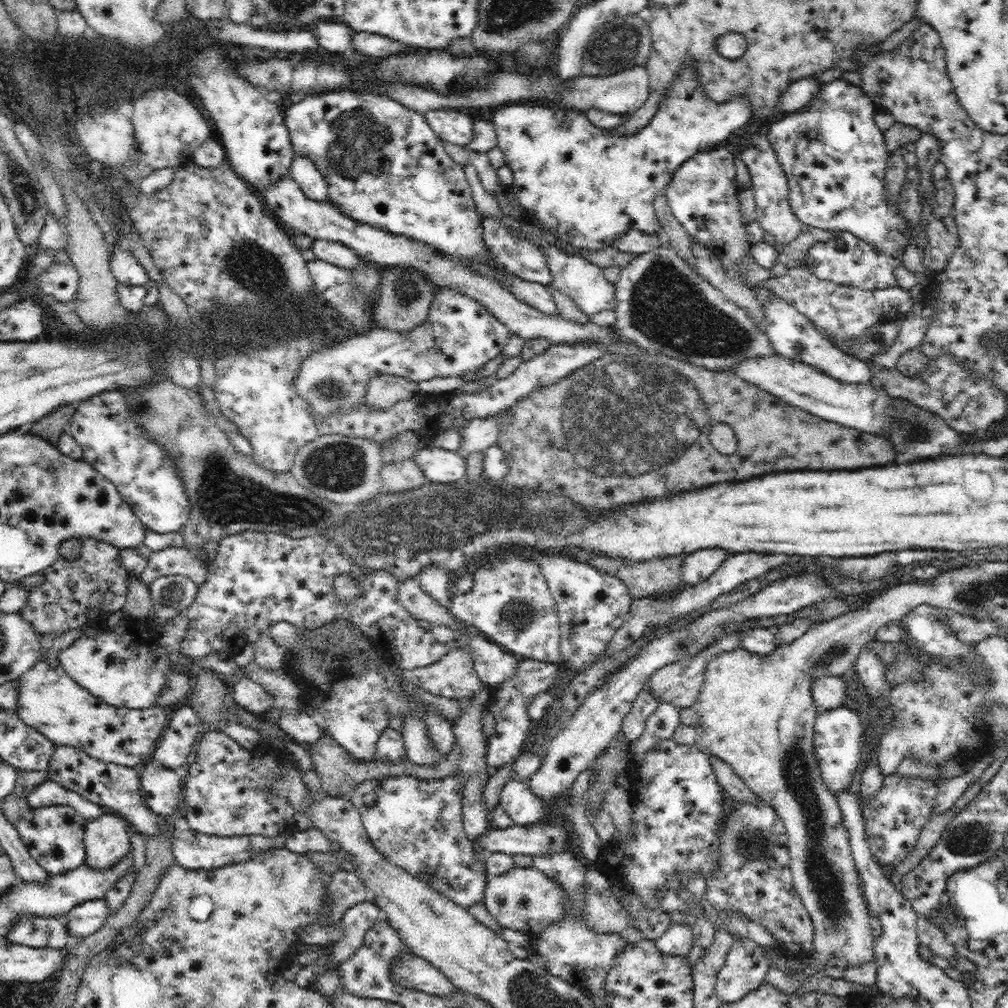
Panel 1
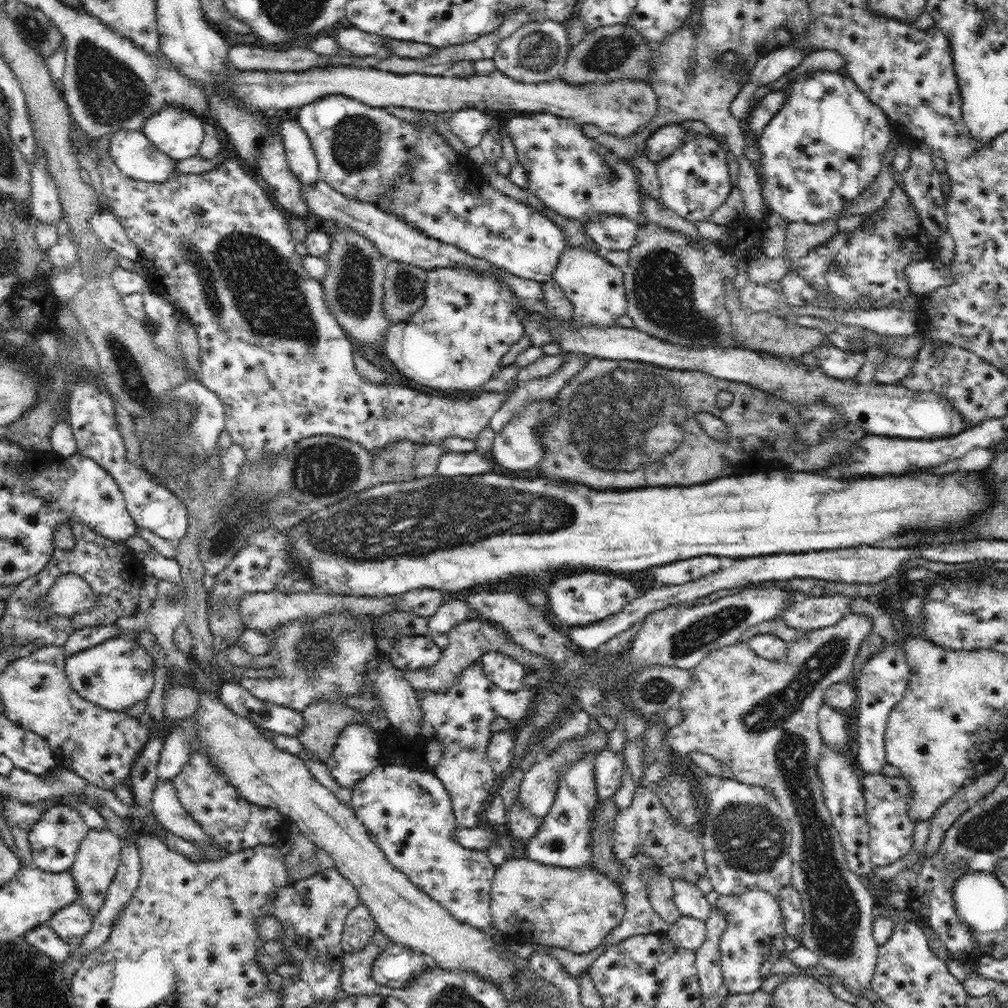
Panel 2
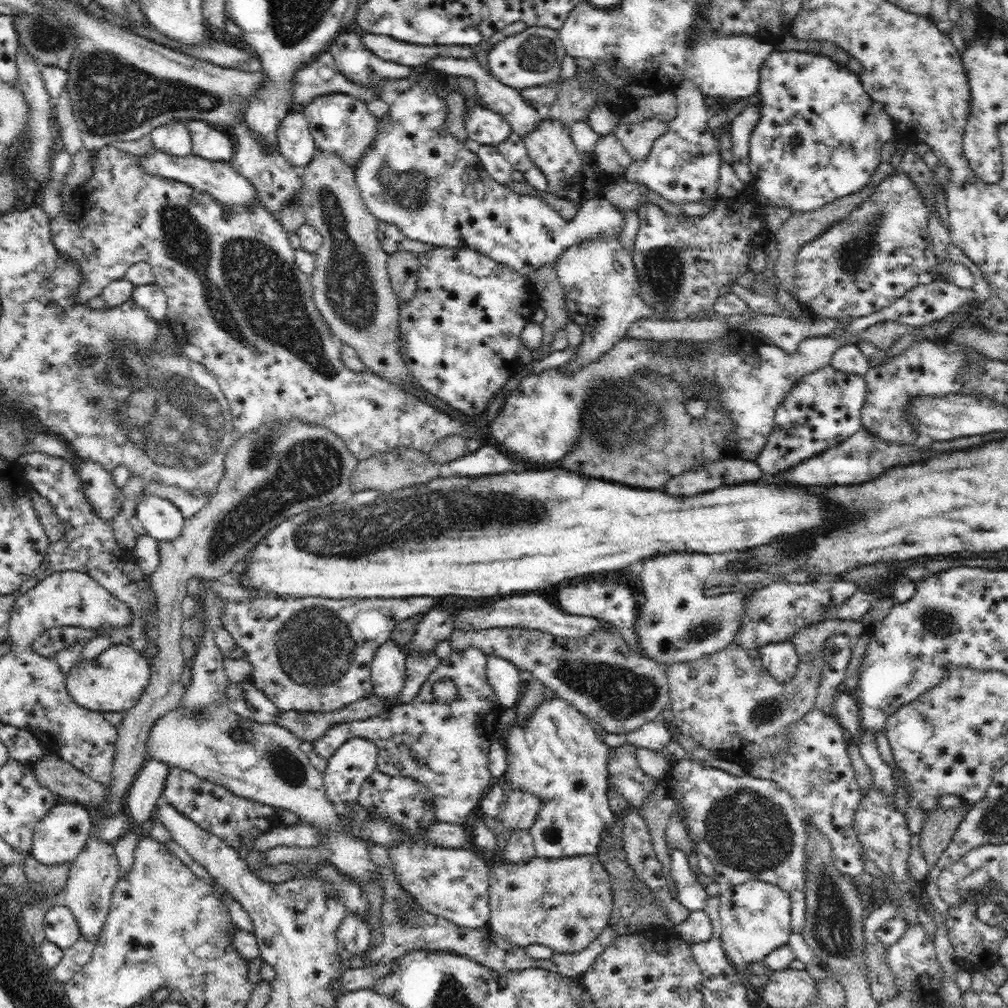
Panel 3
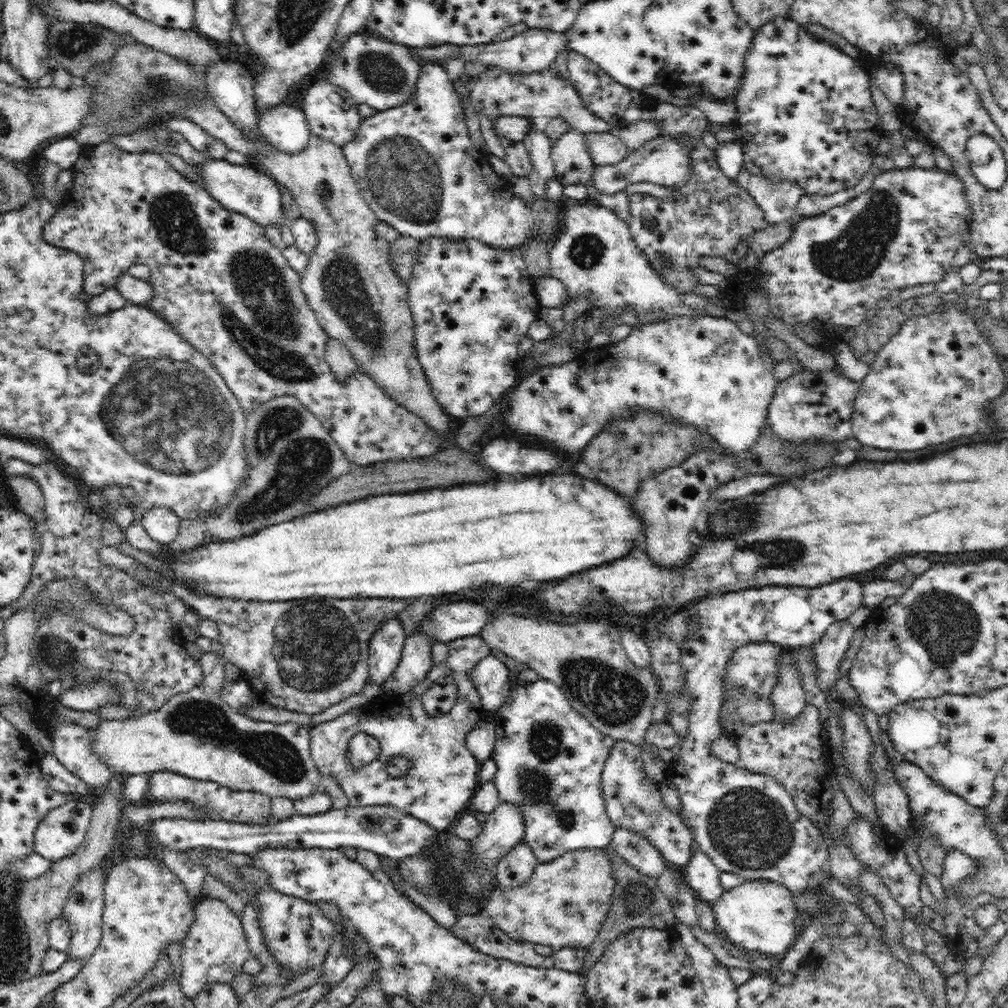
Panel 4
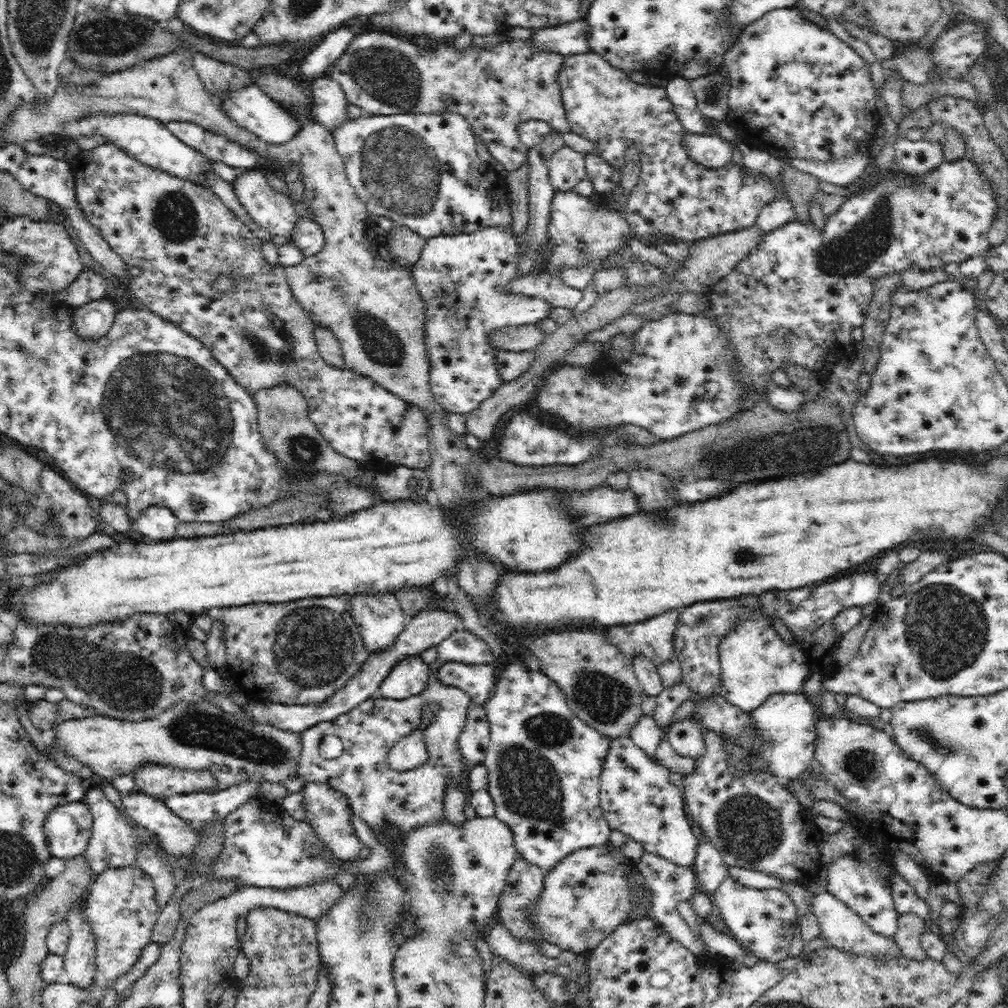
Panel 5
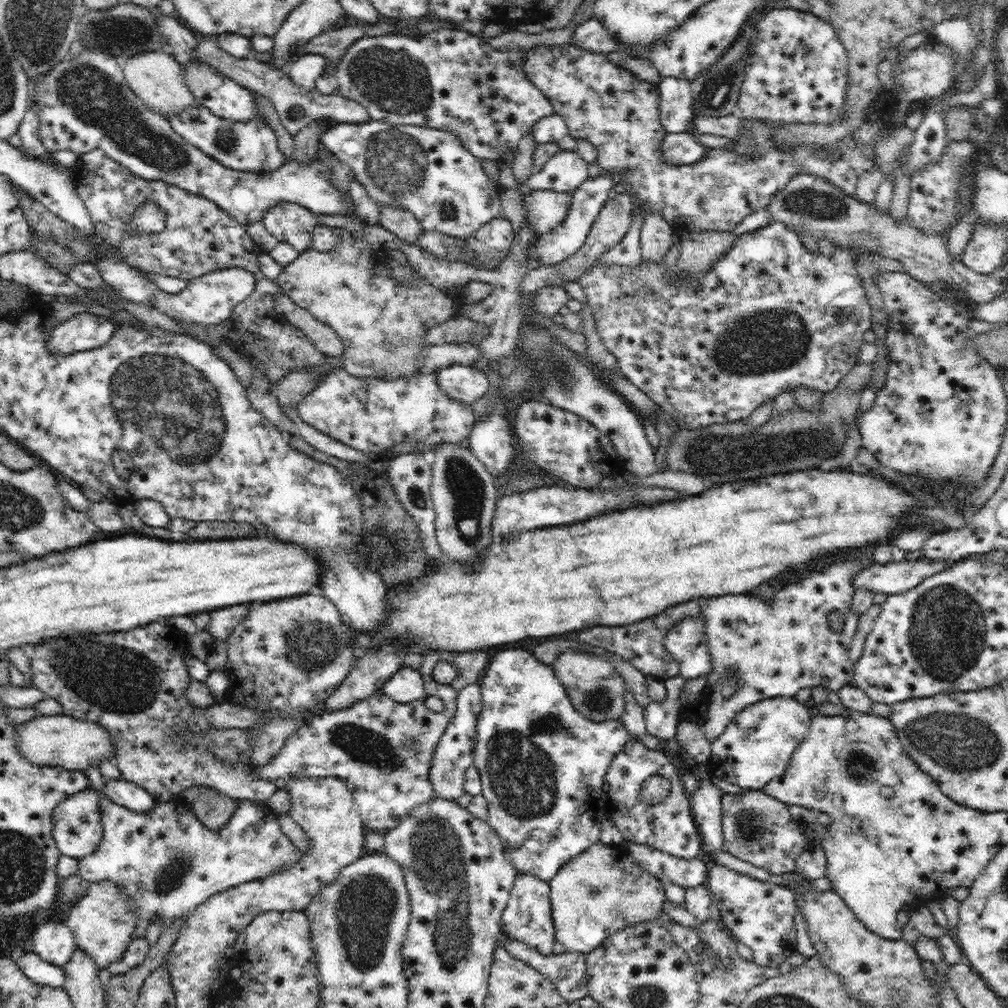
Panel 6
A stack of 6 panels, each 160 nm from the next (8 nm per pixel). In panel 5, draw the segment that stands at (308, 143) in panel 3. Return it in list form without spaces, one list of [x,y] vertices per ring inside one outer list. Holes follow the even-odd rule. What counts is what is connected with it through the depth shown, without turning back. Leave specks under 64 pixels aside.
[[[254,83],[230,91],[223,98],[223,101],[218,98],[217,102],[220,104],[223,112],[225,112],[235,124],[253,132],[258,138],[268,143],[277,145],[284,144],[300,130],[301,122],[296,118],[293,112],[282,108]]]

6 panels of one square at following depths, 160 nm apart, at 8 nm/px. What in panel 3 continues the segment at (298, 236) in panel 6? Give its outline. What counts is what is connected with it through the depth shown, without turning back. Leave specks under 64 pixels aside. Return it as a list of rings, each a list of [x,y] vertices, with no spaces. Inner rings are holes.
[[[157,149],[155,153],[138,156],[138,161],[140,161],[142,169],[150,175],[160,175],[160,177],[182,182],[192,188],[208,193],[208,195],[212,195],[215,200],[220,201],[226,207],[226,211],[231,207],[260,203],[260,197],[258,197],[254,185],[240,175],[238,171],[230,167],[226,161],[211,161],[194,153],[190,153],[185,157],[174,156],[173,154],[162,152],[160,149]]]

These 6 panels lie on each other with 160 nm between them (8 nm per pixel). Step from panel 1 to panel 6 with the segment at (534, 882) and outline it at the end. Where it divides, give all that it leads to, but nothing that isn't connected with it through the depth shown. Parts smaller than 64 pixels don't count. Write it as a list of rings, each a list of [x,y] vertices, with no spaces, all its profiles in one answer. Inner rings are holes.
[[[598,841],[570,858],[548,883],[556,942],[563,944],[566,952],[582,952],[585,956],[618,930],[638,922],[657,921],[667,899],[661,880],[644,870],[624,843],[616,846]]]

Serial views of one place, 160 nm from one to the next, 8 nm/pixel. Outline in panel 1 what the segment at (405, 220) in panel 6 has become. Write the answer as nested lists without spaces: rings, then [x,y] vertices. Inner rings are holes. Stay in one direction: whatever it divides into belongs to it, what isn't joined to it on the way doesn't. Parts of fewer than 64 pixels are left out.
[[[414,268],[387,269],[379,291],[380,298],[372,314],[374,318],[372,325],[385,330],[394,330],[395,333],[412,332],[414,328],[418,328],[427,319],[435,297],[430,280]]]

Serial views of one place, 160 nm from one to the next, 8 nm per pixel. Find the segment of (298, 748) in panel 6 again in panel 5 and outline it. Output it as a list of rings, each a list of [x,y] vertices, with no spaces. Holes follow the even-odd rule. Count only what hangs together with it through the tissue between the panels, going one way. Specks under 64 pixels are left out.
[[[458,628],[437,644],[436,660],[428,665],[430,673],[426,689],[407,699],[394,700],[375,695],[335,720],[323,721],[302,733],[302,754],[298,763],[299,776],[307,782],[329,784],[348,797],[356,817],[366,822],[375,832],[393,830],[393,836],[405,834],[419,826],[438,824],[444,816],[444,795],[450,783],[467,786],[470,770],[466,759],[460,755],[458,738],[468,718],[472,698],[460,688],[446,686],[438,680],[438,669],[446,662],[464,664],[492,664],[494,653],[482,637]],[[427,705],[436,707],[436,716],[430,724],[421,724],[422,710]],[[412,731],[424,733],[428,760],[415,769],[398,772],[388,767],[386,761],[392,746]],[[334,734],[344,745],[344,752],[336,758],[322,758],[319,746],[325,736]],[[244,781],[216,792],[176,793],[164,802],[176,816],[192,824],[204,826],[212,820],[224,820],[250,800],[260,788],[266,794],[271,788],[268,781]]]

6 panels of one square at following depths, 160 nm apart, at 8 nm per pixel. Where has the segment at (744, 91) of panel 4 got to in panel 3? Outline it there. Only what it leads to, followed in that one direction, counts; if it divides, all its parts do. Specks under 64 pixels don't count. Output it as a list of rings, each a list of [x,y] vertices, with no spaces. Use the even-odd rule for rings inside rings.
[[[776,47],[760,67],[760,76],[759,92],[756,94],[759,97],[757,104],[759,105],[760,116],[749,138],[749,160],[747,163],[750,183],[753,189],[760,191],[760,194],[769,201],[771,206],[787,208],[792,213],[796,213],[818,210],[818,208],[822,208],[826,204],[835,202],[838,198],[858,192],[872,182],[875,170],[882,161],[881,152],[884,143],[890,139],[895,139],[895,126],[884,105],[874,102],[864,90],[862,81],[860,81],[860,77],[855,71],[849,69],[847,65],[832,61],[828,55],[800,51],[786,52]]]

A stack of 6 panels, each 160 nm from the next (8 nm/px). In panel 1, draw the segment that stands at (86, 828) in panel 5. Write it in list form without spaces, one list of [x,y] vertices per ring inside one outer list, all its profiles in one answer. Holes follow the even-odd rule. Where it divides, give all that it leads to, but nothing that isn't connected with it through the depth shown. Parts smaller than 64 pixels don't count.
[[[56,805],[28,810],[15,826],[32,858],[52,875],[66,873],[85,864],[86,847],[83,841],[86,821],[72,806]]]

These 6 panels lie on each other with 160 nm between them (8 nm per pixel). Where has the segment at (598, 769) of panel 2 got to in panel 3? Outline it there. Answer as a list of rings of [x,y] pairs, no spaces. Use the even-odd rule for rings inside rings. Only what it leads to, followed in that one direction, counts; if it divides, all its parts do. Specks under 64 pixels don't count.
[[[630,743],[611,748],[608,759],[608,788],[616,787],[616,791],[622,793],[629,804],[638,810],[648,800],[656,783],[640,768],[636,752],[637,748]]]

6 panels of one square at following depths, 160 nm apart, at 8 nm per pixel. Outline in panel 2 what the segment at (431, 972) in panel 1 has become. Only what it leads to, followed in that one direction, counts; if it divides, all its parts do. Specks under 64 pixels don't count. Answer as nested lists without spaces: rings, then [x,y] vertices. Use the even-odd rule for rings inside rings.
[[[395,943],[376,958],[371,967],[371,978],[378,986],[400,988],[429,968],[420,954],[404,944]]]

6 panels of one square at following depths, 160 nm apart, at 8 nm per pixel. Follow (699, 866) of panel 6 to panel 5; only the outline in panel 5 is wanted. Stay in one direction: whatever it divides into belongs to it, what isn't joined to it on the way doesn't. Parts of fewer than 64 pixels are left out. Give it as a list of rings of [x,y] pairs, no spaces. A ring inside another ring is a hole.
[[[644,853],[643,856],[637,862],[636,869],[645,878],[643,884],[652,891],[650,912],[652,918],[656,919],[674,940],[681,942],[691,954],[694,954],[697,958],[700,957],[705,952],[705,944],[702,939],[698,939],[690,931],[690,926],[677,909],[679,902],[690,901],[696,891],[696,875],[694,875],[693,865],[689,867],[680,866],[652,853]]]

